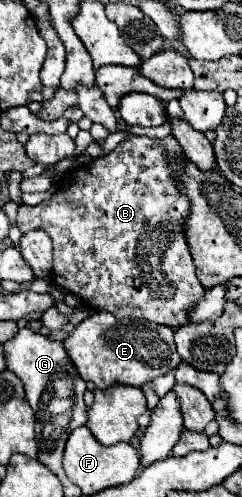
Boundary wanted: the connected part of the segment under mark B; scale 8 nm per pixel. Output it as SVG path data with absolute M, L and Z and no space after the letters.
M130 135L126 141L122 141L114 151L110 151L108 155L100 157L100 159L92 159L86 165L74 167L70 169L62 181L58 191L48 199L42 201L40 205L20 205L18 209L18 217L16 217L16 225L22 233L28 231L36 231L36 229L44 229L54 245L54 267L52 267L52 281L56 285L60 285L62 289L66 289L68 293L74 293L78 299L82 299L82 303L86 303L88 307L96 309L96 311L108 311L116 317L130 317L130 319L146 319L146 321L154 321L160 325L168 325L168 327L180 327L186 325L186 309L192 307L194 303L198 303L204 297L204 287L200 285L196 273L194 273L194 261L190 255L190 249L186 245L186 237L184 237L184 219L188 215L188 205L190 201L180 193L180 189L176 187L176 181L172 177L172 169L170 163L164 159L164 153L182 153L180 145L176 143L176 139L166 137L166 139L150 139L150 137L134 137Z

